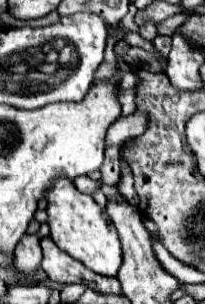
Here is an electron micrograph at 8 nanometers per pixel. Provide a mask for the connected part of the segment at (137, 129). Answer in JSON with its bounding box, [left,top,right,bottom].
[105,109,147,145]

